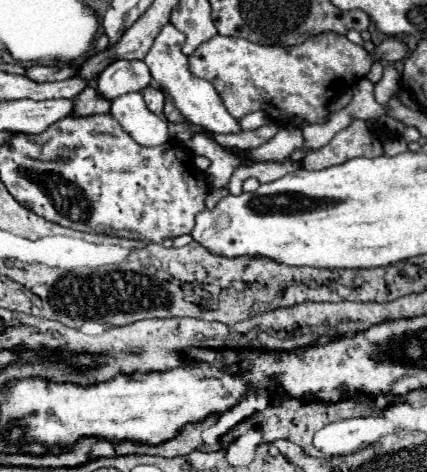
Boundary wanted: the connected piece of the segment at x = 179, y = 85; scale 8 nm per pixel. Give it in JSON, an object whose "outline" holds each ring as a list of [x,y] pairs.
{"outline":[[[166,24],[160,30],[160,34],[156,36],[150,52],[144,58],[144,62],[148,64],[150,74],[154,78],[154,84],[158,84],[160,88],[164,88],[172,96],[176,108],[180,110],[180,114],[186,120],[190,120],[194,124],[200,124],[206,130],[214,132],[214,134],[238,132],[240,130],[240,124],[228,114],[228,110],[224,108],[224,104],[222,104],[218,92],[214,90],[214,86],[208,80],[202,80],[198,76],[192,76],[192,72],[188,68],[188,56],[182,54],[184,40],[186,40],[186,36],[174,24]]]}

